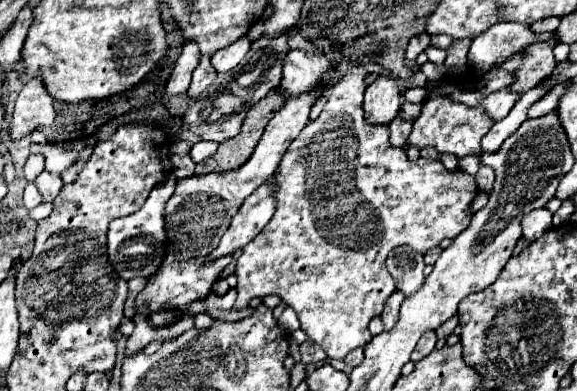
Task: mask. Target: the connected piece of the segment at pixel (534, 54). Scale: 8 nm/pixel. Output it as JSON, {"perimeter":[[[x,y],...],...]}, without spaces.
{"perimeter":[[[543,41],[527,47],[523,67],[517,71],[517,81],[511,85],[511,91],[525,93],[551,75],[551,71],[555,69],[553,45],[553,41]]]}

